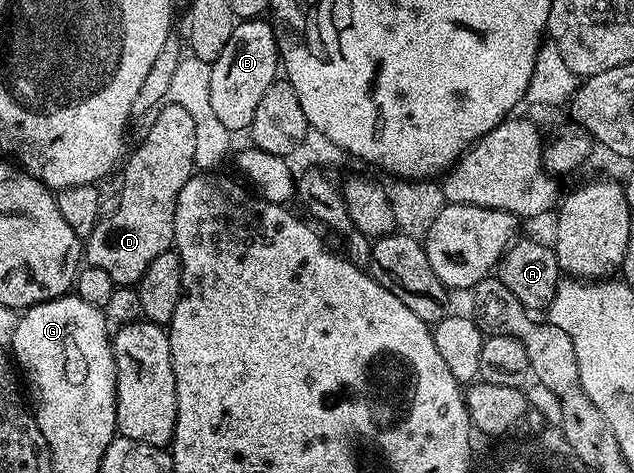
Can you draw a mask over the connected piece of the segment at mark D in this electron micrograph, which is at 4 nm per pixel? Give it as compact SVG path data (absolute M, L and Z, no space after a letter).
M165 103L156 110L157 118L153 126L145 133L145 138L137 145L133 154L128 154L125 165L125 178L121 181L121 198L117 201L117 210L110 215L109 221L102 219L91 231L83 245L83 253L88 264L103 267L107 275L111 275L114 286L136 286L141 277L151 267L152 261L159 259L159 255L170 252L173 245L173 232L175 231L175 207L179 193L194 176L195 166L195 119L182 105Z

